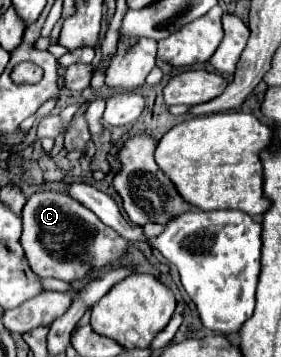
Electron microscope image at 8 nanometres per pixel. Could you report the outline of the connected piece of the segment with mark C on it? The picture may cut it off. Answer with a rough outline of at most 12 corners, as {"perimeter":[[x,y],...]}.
{"perimeter":[[57,191],[21,211],[39,277],[81,281],[131,245]]}

